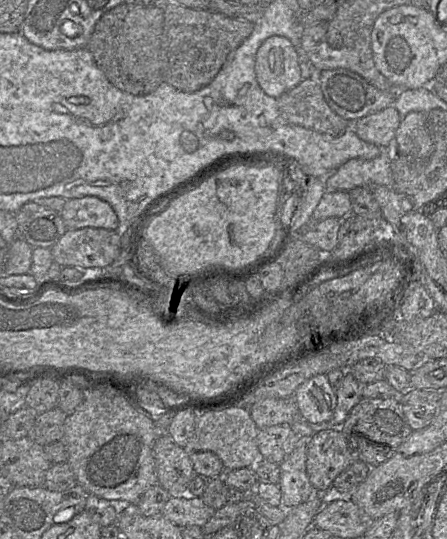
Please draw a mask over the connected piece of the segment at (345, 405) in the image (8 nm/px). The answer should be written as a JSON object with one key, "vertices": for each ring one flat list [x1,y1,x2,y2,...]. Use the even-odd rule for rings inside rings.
{"vertices":[[346,372,341,385,336,389,337,405,332,419,328,422,315,424,313,426,313,432,330,428,340,428,352,408,363,398,362,386,351,372]]}

